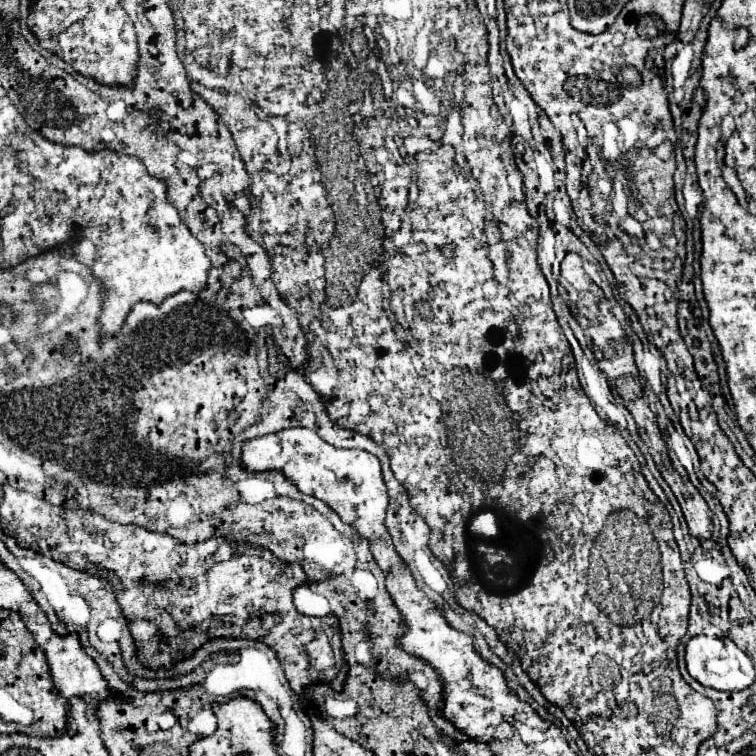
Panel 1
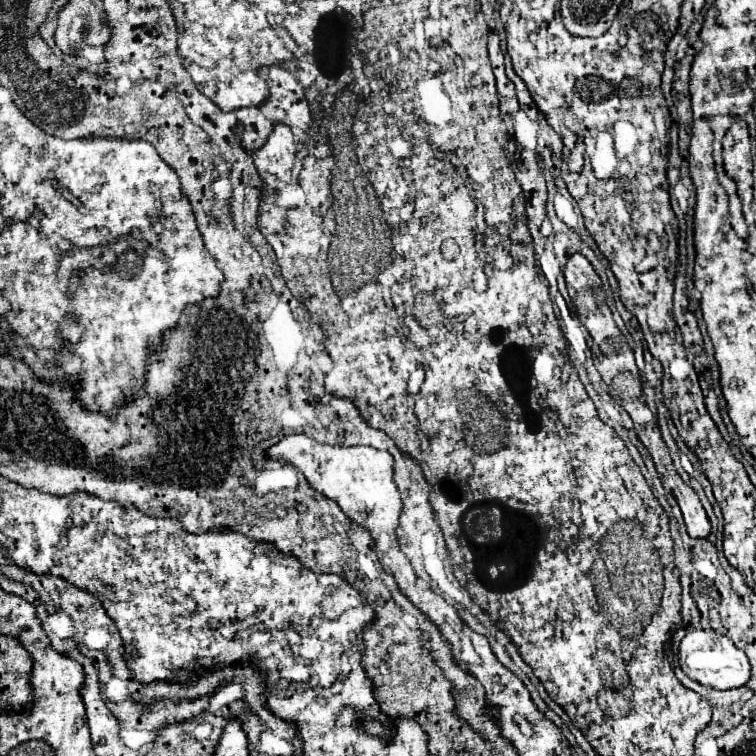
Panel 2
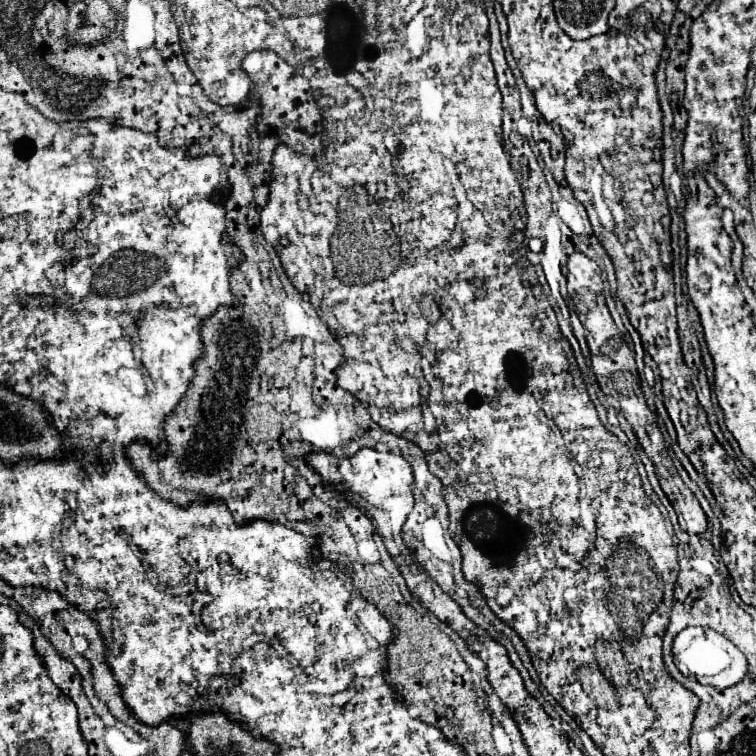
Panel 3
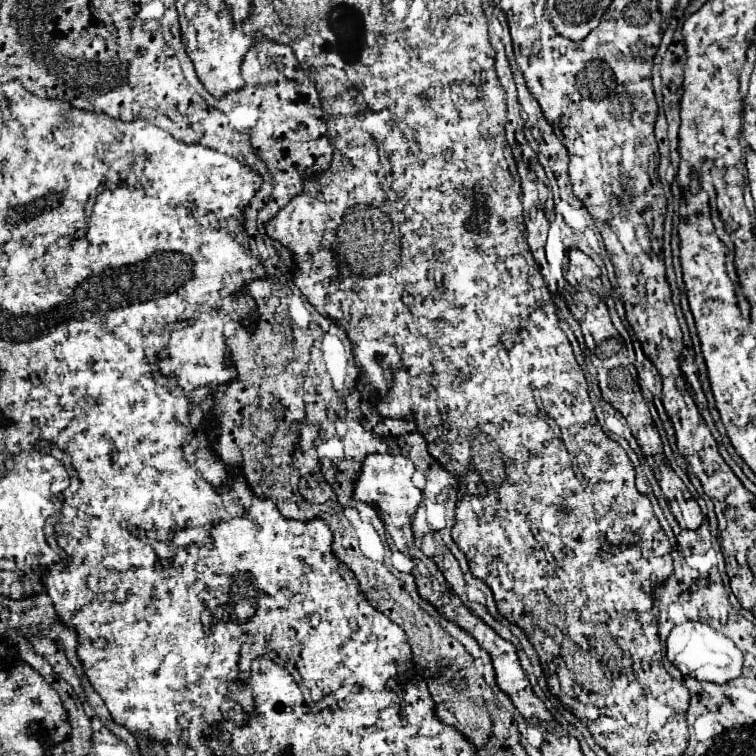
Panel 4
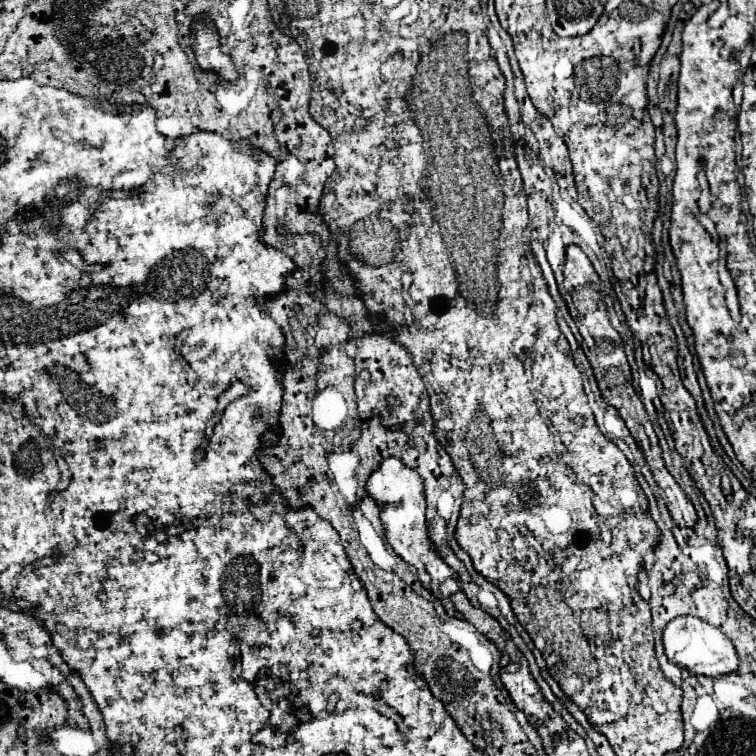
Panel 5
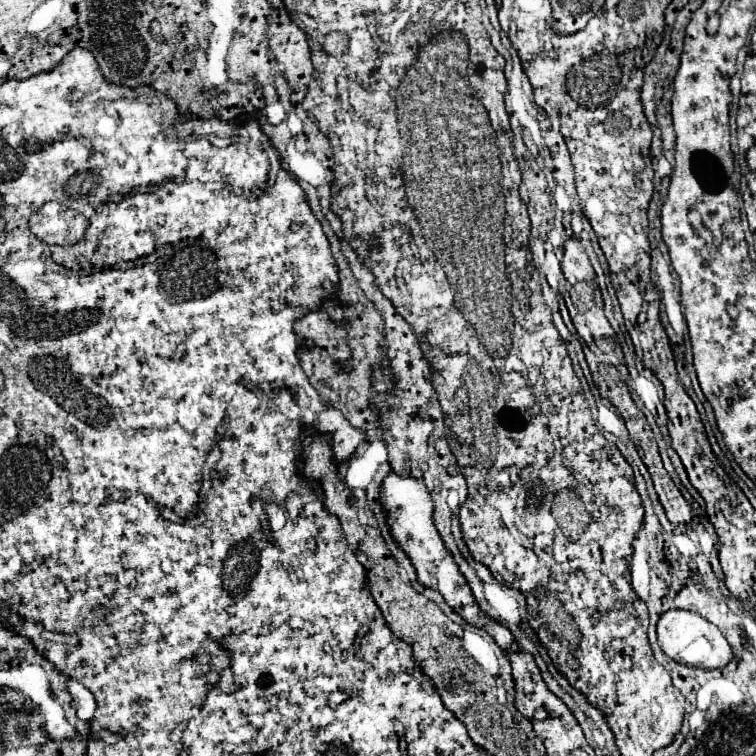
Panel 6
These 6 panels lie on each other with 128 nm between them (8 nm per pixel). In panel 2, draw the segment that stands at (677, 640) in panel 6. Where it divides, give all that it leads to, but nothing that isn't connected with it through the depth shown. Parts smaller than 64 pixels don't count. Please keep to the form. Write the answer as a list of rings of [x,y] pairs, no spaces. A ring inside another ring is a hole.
[[[694,630],[688,632],[680,644],[680,666],[684,674],[702,686],[710,686],[714,690],[732,690],[740,688],[750,680],[750,662],[742,650],[734,646],[730,638],[720,632]]]

